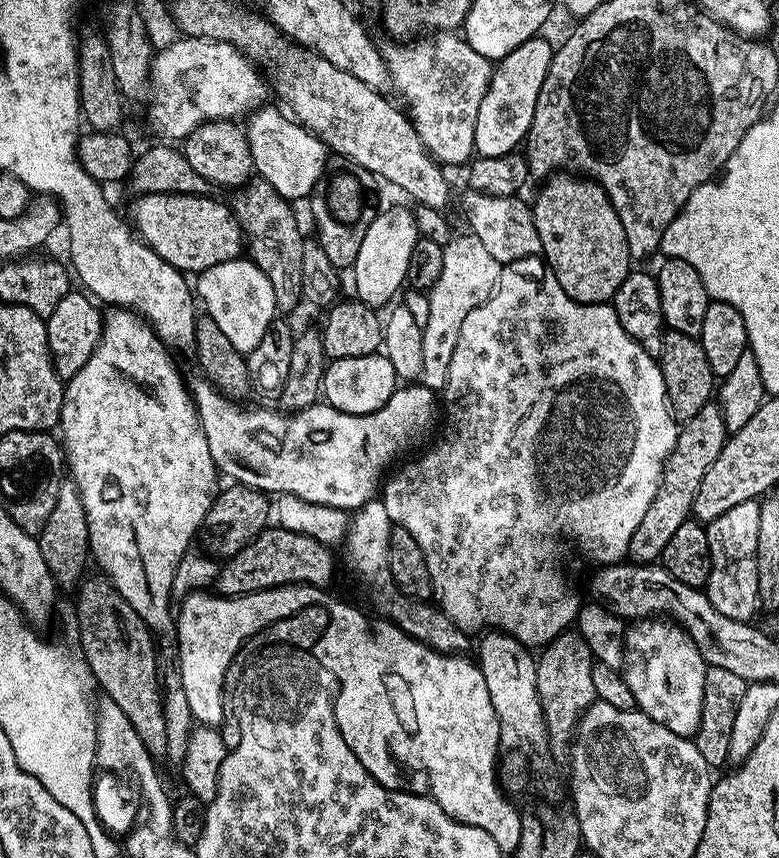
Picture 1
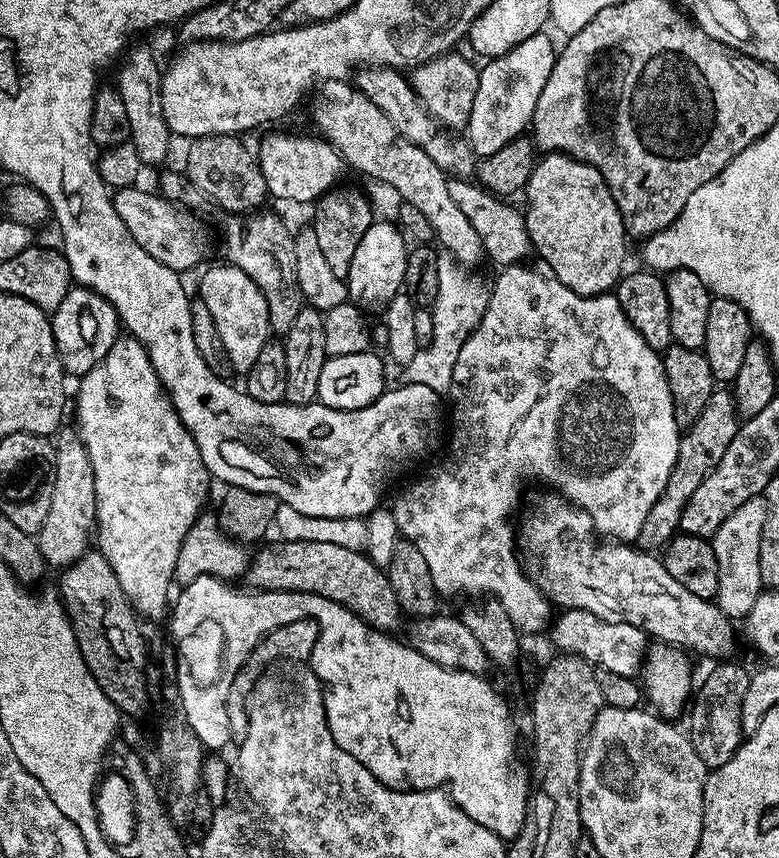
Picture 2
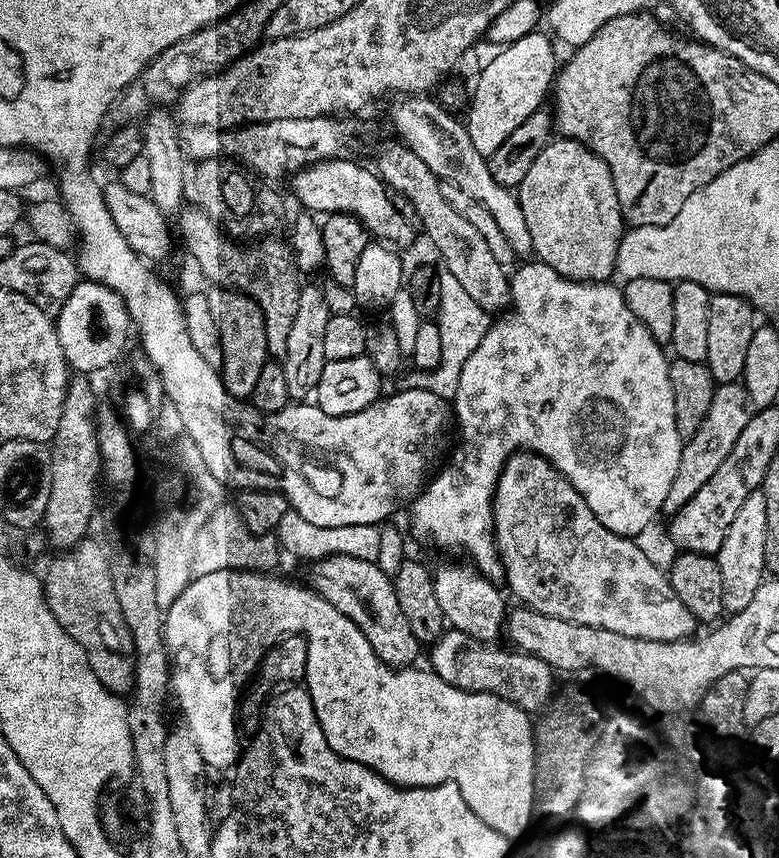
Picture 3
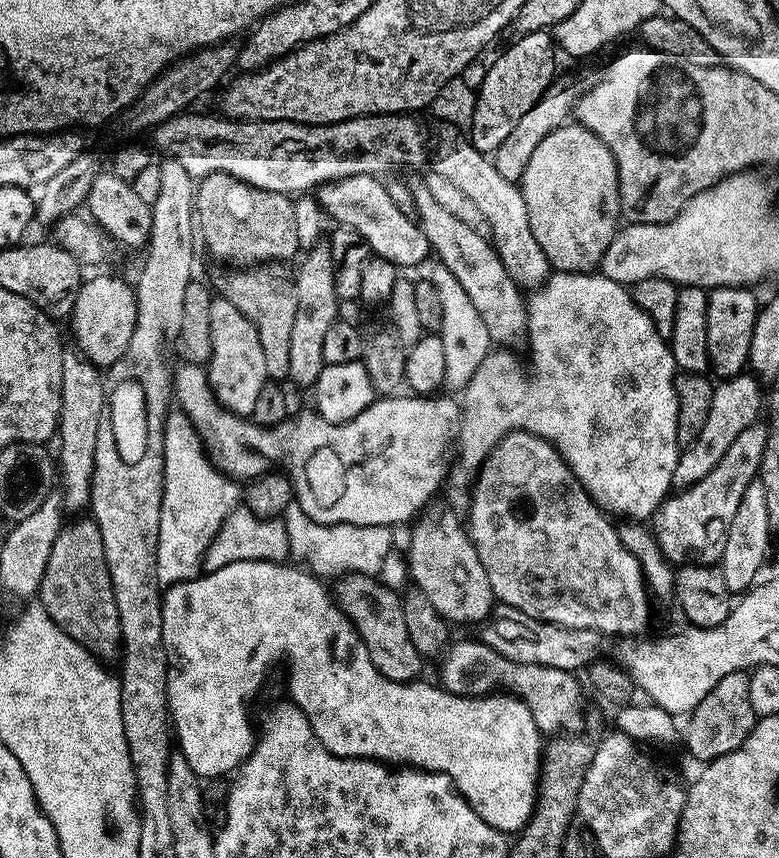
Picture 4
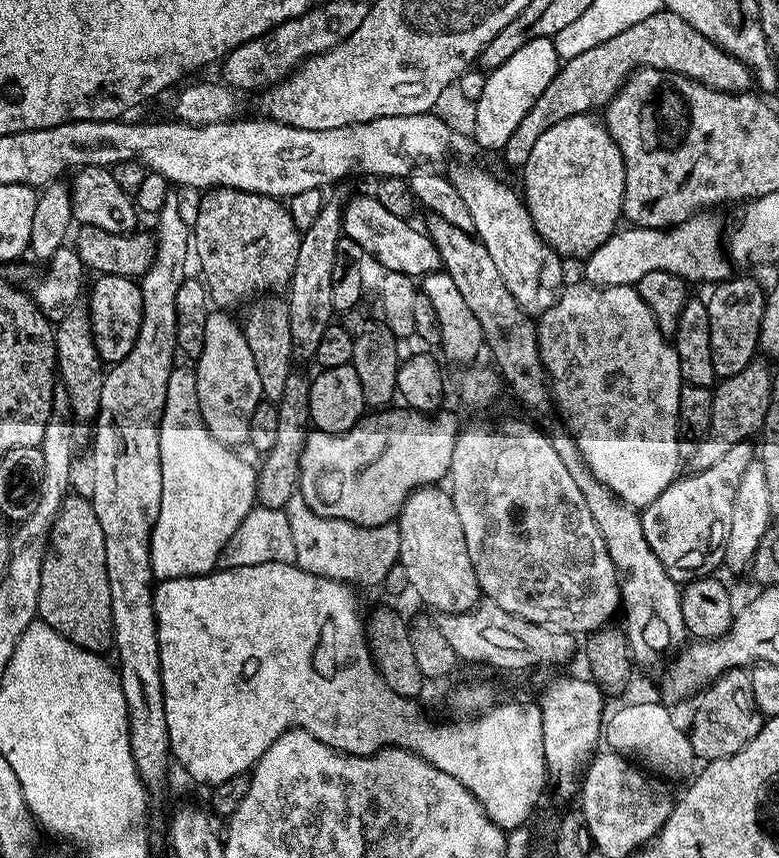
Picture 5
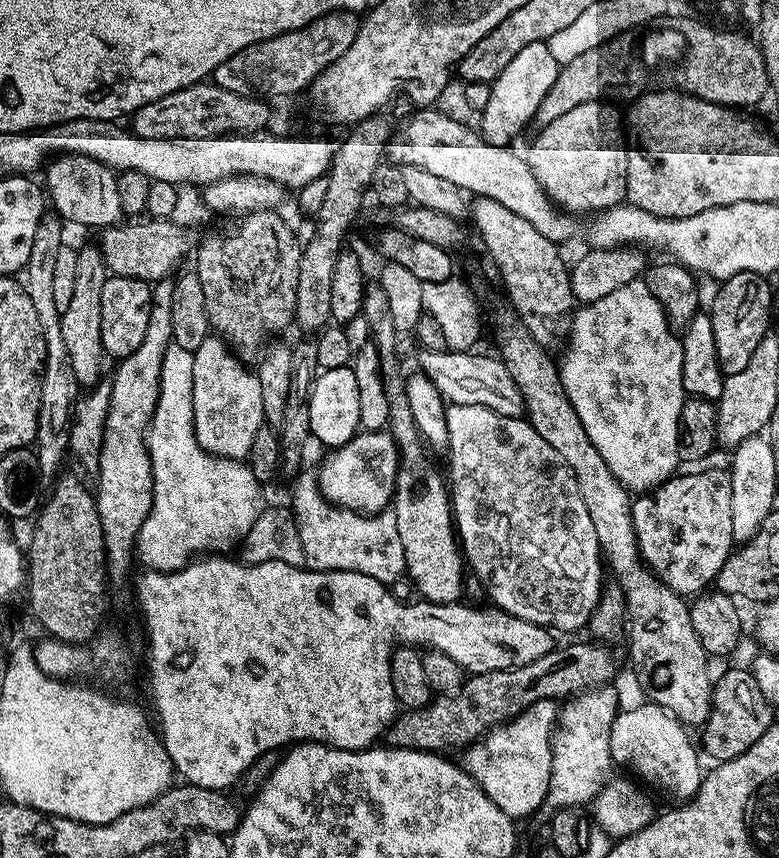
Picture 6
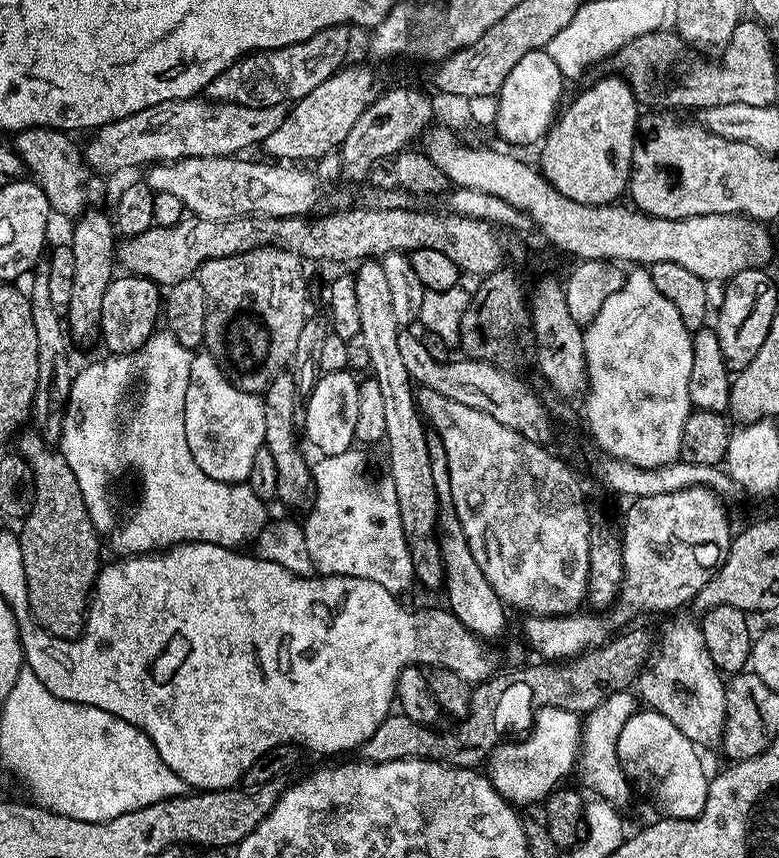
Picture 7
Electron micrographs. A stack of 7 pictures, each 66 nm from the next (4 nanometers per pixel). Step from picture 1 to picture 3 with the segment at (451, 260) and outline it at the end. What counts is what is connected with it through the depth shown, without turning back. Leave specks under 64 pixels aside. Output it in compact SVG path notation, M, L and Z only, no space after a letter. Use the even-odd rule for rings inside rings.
M447 270L439 273L441 278L441 306L440 311L434 317L436 328L440 331L440 361L436 364L433 372L420 372L413 380L410 380L411 387L430 390L434 394L445 398L455 397L458 390L458 378L462 378L462 366L466 366L466 358L478 350L482 338L486 338L490 323L490 313L482 310L466 289L458 283L458 278Z

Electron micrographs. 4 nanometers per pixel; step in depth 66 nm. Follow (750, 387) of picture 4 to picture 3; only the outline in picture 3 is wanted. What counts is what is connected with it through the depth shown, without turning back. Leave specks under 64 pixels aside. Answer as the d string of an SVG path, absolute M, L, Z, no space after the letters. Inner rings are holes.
M743 383L716 385L714 398L710 398L710 410L706 410L706 418L702 418L702 426L698 426L689 440L683 441L678 474L674 474L674 483L666 493L666 502L662 509L665 517L671 518L678 510L682 510L682 506L686 506L686 502L690 502L690 498L694 498L694 494L698 494L698 490L702 490L702 486L710 482L714 470L718 470L726 454L734 450L734 442L738 442L738 434L742 434L749 415L748 394Z

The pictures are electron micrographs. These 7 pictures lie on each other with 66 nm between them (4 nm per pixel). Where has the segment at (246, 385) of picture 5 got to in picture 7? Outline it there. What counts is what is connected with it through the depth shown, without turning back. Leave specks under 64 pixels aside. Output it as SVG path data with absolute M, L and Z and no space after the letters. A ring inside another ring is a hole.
M206 350L193 355L190 386L186 386L186 446L204 474L218 482L247 481L254 454L264 447L266 410L255 392L234 386L227 372Z

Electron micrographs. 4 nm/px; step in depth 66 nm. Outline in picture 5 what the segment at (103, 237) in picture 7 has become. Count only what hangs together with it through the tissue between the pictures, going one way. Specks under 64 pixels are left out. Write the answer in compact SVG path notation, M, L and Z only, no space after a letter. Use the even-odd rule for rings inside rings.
M81 302L70 306L69 312L61 320L55 321L54 331L58 380L68 395L68 401L72 407L72 420L95 421L100 413L106 365L98 354L98 346L94 346L92 319L88 313L87 303Z

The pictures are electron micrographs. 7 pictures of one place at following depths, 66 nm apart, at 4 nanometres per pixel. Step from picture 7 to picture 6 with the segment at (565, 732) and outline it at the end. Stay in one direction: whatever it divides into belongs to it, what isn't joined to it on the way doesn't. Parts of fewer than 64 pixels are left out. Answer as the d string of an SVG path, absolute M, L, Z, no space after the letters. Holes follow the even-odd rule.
M554 700L536 701L525 707L512 719L501 723L485 733L475 743L469 744L463 749L464 760L462 767L465 772L470 773L474 782L508 816L519 818L528 816L540 808L540 803L548 796L548 787L554 784L552 778L552 731L558 723L558 704Z

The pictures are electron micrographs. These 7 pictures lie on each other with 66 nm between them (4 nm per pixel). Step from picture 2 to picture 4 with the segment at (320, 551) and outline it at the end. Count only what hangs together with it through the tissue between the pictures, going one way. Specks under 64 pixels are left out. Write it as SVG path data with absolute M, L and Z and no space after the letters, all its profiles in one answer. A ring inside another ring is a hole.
M350 572L335 581L334 599L337 608L356 628L359 643L366 646L366 654L370 654L370 662L386 678L394 682L407 684L419 677L422 658L418 650L414 650L414 642L410 642L410 634L406 630L406 614L401 593L395 588L387 588L376 576L363 576Z

